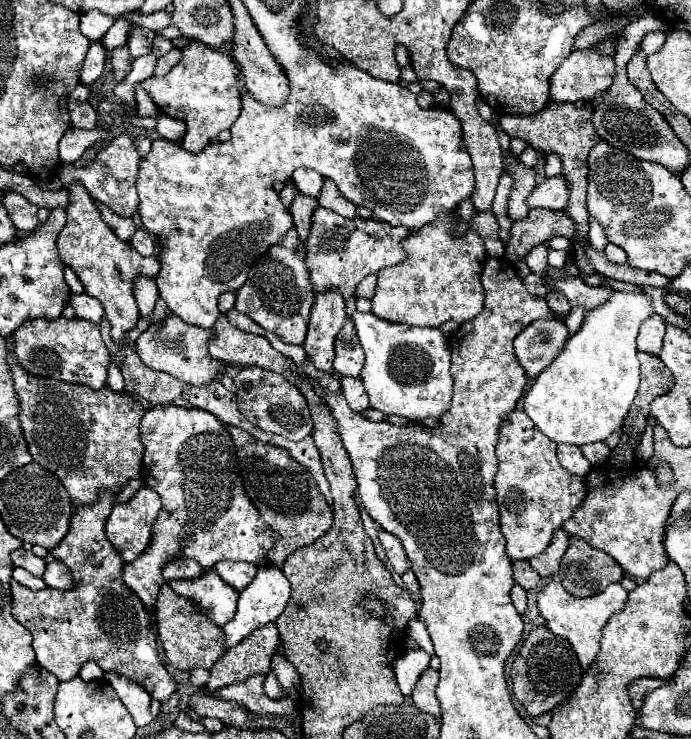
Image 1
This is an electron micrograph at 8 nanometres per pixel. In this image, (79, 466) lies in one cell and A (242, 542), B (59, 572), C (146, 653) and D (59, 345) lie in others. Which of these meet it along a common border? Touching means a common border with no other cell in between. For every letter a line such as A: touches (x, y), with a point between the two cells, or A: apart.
A: touches (141, 443)
B: apart
C: touches (97, 496)
D: touches (48, 376)

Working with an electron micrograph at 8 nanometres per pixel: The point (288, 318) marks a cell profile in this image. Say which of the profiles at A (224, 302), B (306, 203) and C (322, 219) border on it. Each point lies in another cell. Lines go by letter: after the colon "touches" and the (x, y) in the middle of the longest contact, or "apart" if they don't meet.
A: touches (235, 299)
B: touches (298, 235)
C: touches (307, 269)

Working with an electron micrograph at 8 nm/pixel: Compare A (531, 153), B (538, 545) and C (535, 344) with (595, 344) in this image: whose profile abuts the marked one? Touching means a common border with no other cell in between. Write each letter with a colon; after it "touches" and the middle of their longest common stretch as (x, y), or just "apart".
A: apart
B: touches (538, 429)
C: touches (554, 357)

